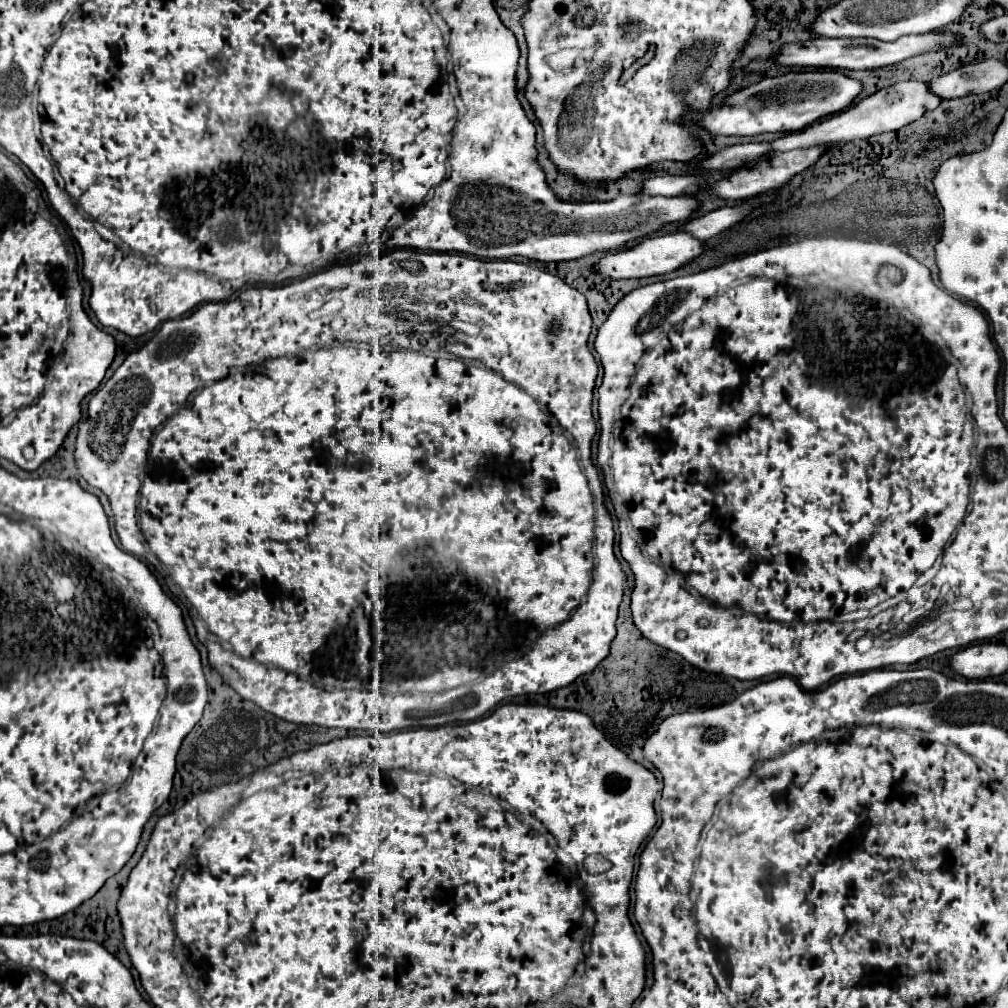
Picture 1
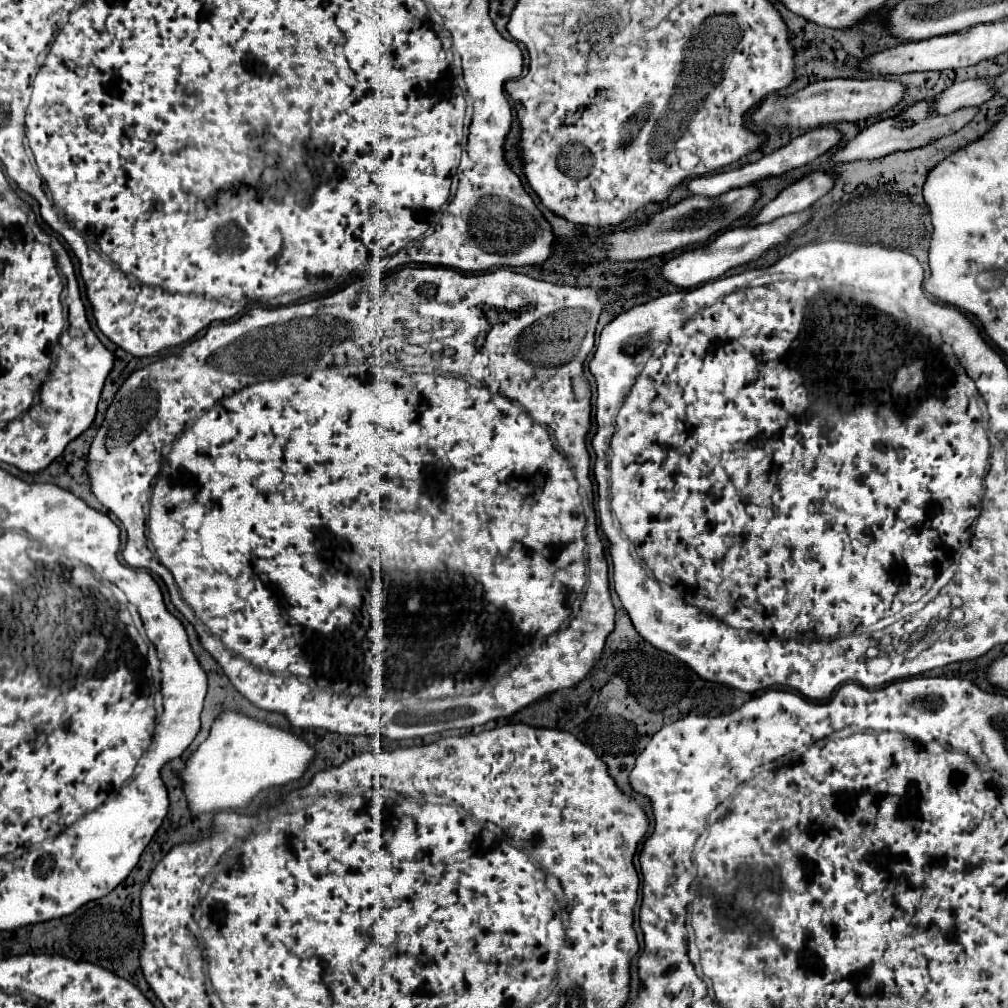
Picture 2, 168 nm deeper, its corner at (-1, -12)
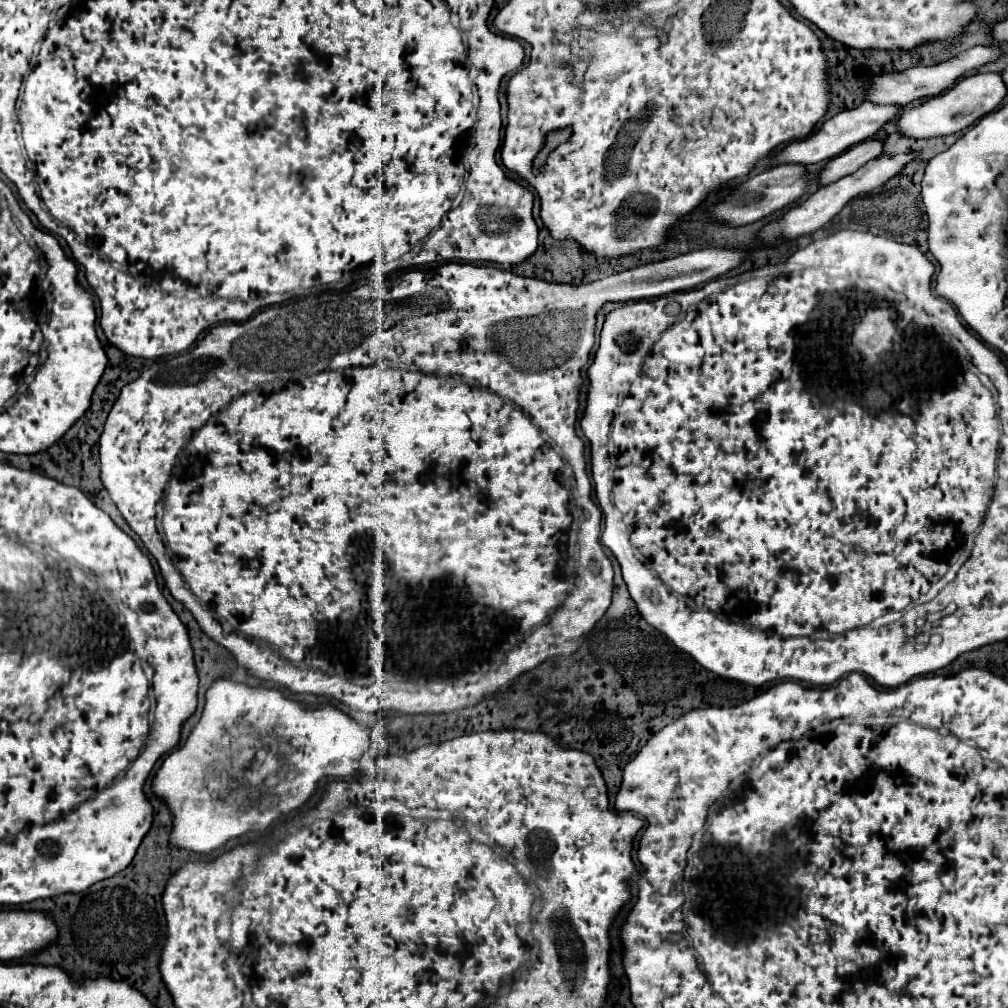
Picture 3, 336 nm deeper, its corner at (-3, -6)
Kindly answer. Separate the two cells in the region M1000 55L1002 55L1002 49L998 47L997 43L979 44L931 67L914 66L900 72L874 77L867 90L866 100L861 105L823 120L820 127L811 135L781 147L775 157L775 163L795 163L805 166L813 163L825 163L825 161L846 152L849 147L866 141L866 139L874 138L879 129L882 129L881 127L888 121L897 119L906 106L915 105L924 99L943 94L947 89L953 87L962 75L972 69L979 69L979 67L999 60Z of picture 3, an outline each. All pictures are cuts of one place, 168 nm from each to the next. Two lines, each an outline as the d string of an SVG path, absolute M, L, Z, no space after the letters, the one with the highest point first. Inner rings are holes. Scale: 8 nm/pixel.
M997 43L991 45L979 44L931 67L914 66L900 72L891 72L874 77L867 90L866 100L879 105L897 104L905 107L915 105L915 103L924 99L943 94L947 89L953 87L962 75L972 69L979 69L979 67L999 60L1000 55L1002 55L1002 49L998 47Z
M865 100L854 109L842 111L831 118L823 120L820 127L811 135L781 147L780 152L775 157L775 163L795 163L805 166L813 163L825 163L825 161L846 152L849 147L853 147L861 141L866 141L866 139L874 138L879 129L882 129L881 127L888 121L897 119L904 108L903 105L879 105Z

